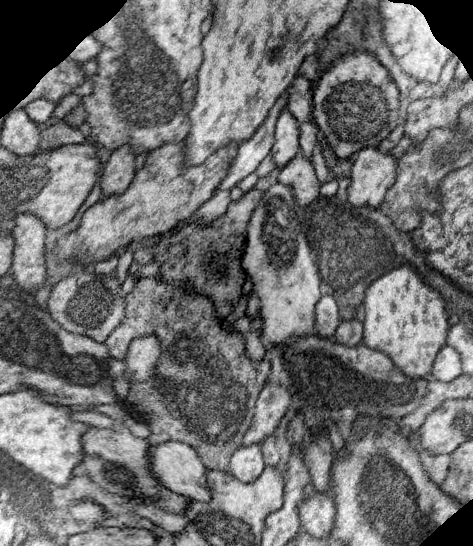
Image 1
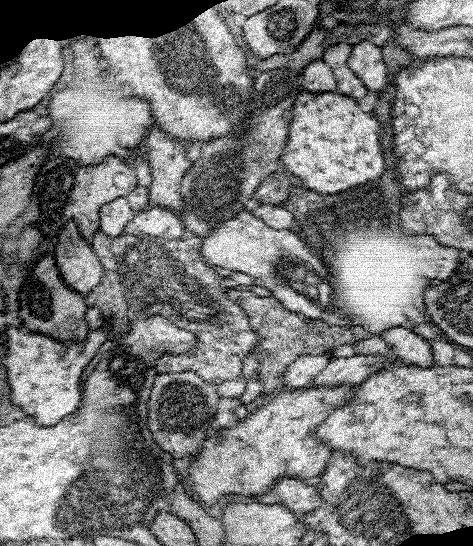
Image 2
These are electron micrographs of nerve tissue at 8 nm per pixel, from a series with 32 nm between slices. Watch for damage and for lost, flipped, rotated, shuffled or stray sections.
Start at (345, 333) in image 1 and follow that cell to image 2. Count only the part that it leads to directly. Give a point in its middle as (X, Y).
(275, 188)

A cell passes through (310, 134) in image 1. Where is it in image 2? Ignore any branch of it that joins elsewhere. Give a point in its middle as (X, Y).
(423, 329)

